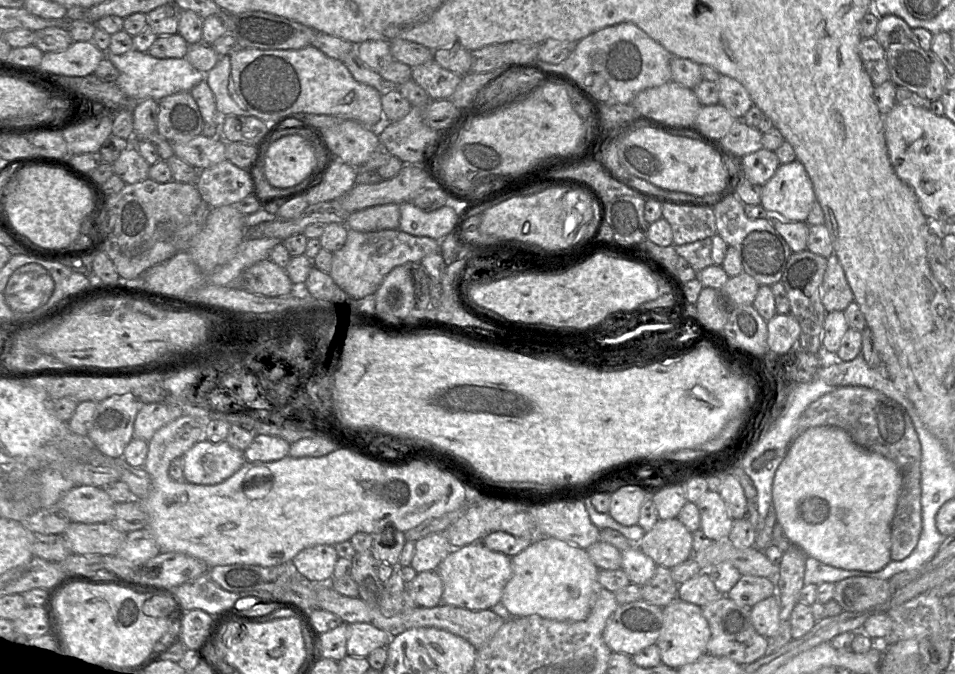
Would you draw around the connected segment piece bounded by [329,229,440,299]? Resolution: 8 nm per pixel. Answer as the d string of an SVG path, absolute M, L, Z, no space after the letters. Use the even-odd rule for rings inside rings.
M348 229L344 246L333 253L329 275L352 299L373 296L384 278L395 267L407 262L420 263L432 253L440 253L440 241L429 237L413 236L399 229L359 232Z

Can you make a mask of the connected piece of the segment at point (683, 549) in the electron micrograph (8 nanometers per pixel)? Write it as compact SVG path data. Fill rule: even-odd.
M677 517L658 519L654 526L645 532L637 547L657 565L671 569L692 557L691 533Z

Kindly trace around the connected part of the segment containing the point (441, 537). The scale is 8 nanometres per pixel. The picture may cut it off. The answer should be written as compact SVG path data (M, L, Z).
M445 532L431 533L415 541L410 566L417 573L436 570L451 550Z

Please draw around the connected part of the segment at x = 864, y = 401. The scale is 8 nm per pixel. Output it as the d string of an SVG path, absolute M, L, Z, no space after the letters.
M847 386L826 393L812 402L798 421L794 439L807 429L820 426L843 429L860 447L880 454L898 466L902 474L902 486L891 525L891 559L905 559L915 549L922 531L921 445L907 410L877 390Z

